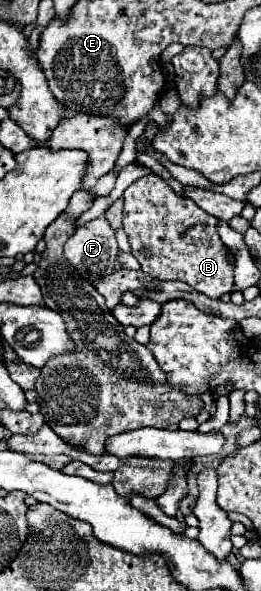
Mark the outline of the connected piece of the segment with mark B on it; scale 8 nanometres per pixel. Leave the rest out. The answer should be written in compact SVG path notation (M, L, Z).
M149 173L149 175L137 179L133 185L129 185L129 187L125 189L125 195L123 195L123 197L125 197L123 229L125 229L125 233L127 233L127 237L129 237L133 257L141 263L141 271L145 271L145 273L149 273L149 275L153 275L153 277L159 277L159 279L179 279L179 281L185 281L185 283L191 285L195 291L199 291L199 293L203 293L203 295L207 295L207 297L211 297L211 299L219 299L221 295L233 291L233 267L235 267L235 265L229 261L227 247L225 247L225 243L221 241L221 237L219 237L219 233L217 233L217 217L205 213L205 211L203 211L201 207L197 207L191 199L183 199L183 197L175 195L175 193L171 191L171 187L169 187L169 185L167 185L159 175L153 175L153 173Z

